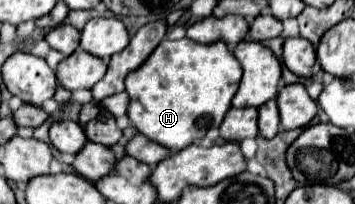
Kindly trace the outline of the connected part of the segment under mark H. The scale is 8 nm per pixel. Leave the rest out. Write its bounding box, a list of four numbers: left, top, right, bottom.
[125,37,241,151]

